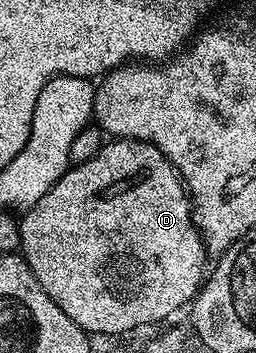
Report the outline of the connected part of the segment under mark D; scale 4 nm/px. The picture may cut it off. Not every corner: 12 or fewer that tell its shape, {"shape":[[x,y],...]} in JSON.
{"shape":[[115,138],[19,223],[88,334],[186,309],[209,253],[171,159]]}

